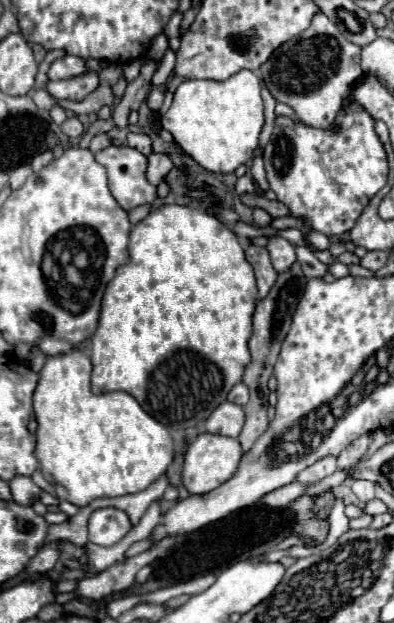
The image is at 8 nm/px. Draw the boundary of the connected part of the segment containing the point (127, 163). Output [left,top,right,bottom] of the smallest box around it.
[95,145,157,211]

